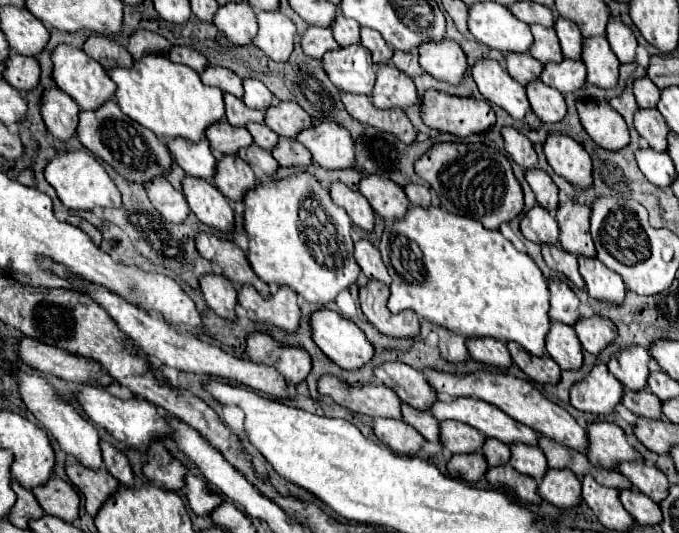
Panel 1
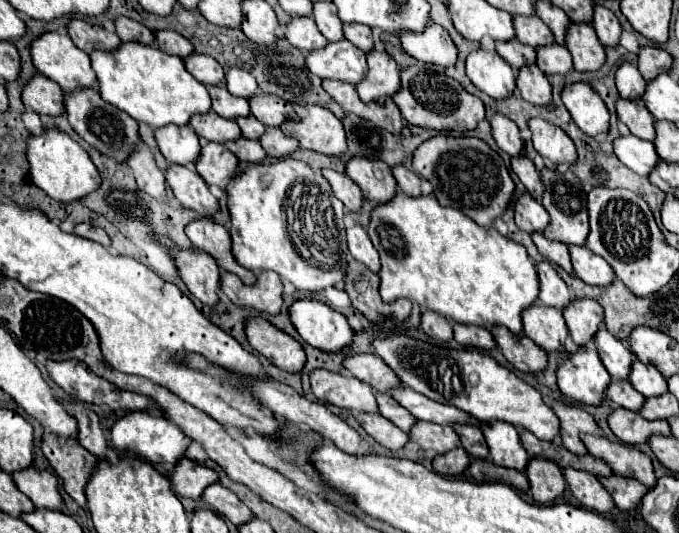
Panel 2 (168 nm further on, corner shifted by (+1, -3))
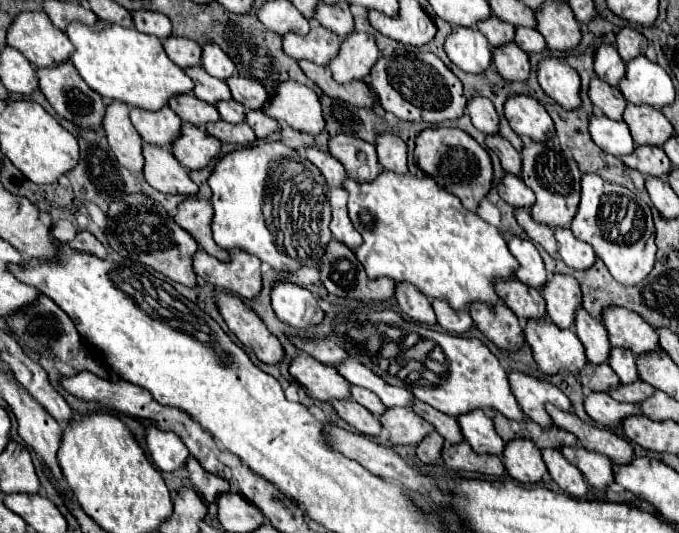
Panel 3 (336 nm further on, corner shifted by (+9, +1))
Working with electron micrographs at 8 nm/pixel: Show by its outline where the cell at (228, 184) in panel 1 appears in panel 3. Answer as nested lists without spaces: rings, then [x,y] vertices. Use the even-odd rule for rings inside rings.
[[[182,123],[182,133],[170,147],[172,155],[186,169],[202,169],[220,153],[220,141],[216,137],[208,135],[204,127],[192,127],[188,123]]]

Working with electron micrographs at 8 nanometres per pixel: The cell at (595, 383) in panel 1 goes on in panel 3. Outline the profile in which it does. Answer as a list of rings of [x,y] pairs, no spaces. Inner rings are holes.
[[[526,319],[522,335],[532,349],[534,361],[548,375],[558,371],[578,373],[588,363],[584,347],[572,329],[560,329],[548,319]]]

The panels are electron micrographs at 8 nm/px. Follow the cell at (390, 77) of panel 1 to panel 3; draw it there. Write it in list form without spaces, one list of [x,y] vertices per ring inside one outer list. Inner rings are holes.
[[[352,31],[340,41],[340,51],[334,59],[330,59],[328,67],[338,83],[346,83],[366,77],[376,59],[378,47],[374,43],[374,37],[370,33]]]

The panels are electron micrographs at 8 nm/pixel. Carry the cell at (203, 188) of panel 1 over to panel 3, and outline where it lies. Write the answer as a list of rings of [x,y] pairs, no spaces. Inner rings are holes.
[[[144,143],[144,179],[158,191],[170,195],[196,195],[198,185],[188,177],[188,171],[170,153],[170,147],[152,147]]]

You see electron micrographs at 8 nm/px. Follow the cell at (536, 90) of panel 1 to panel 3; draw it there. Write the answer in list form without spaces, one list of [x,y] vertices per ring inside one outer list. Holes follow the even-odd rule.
[[[506,43],[492,49],[492,65],[506,81],[526,81],[530,73],[530,61],[516,43]]]

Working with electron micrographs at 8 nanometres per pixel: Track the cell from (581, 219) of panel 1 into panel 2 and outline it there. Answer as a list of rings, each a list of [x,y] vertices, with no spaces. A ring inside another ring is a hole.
[[[552,169],[542,171],[542,181],[544,181],[544,199],[542,205],[550,215],[550,225],[548,231],[544,231],[544,237],[552,241],[562,241],[566,245],[584,245],[588,237],[588,209],[586,209],[586,191],[582,183],[570,173],[558,173]]]

